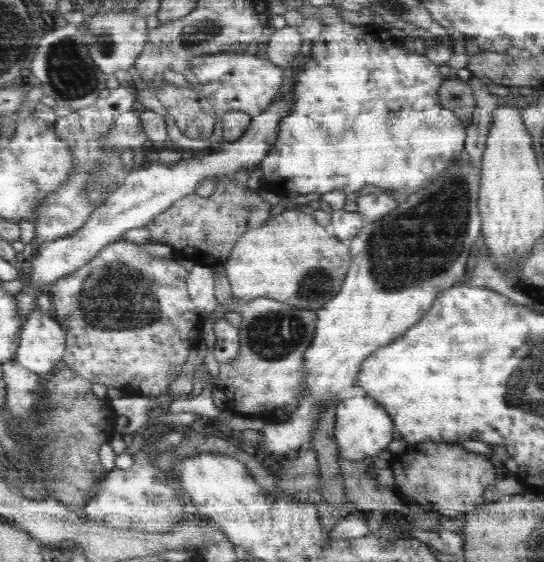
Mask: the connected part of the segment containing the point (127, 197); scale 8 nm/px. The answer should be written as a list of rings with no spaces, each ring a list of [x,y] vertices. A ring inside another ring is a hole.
[[[292,89],[282,99],[273,101],[272,105],[260,115],[253,116],[249,130],[235,142],[226,143],[217,153],[209,153],[203,157],[187,157],[187,161],[181,160],[173,166],[150,163],[148,167],[139,170],[131,170],[125,182],[115,190],[105,203],[94,208],[93,213],[85,222],[85,225],[74,234],[48,242],[45,247],[38,251],[31,260],[30,284],[24,282],[22,290],[16,295],[16,308],[18,316],[23,323],[27,315],[35,309],[37,299],[42,293],[48,292],[48,286],[57,279],[69,276],[79,267],[83,267],[89,260],[105,246],[110,245],[129,229],[137,229],[149,225],[153,217],[163,213],[171,207],[177,199],[189,195],[197,189],[205,179],[221,179],[231,177],[242,170],[251,170],[260,165],[261,160],[267,156],[271,145],[277,140],[277,131],[281,127],[281,119],[285,119],[293,108]]]

